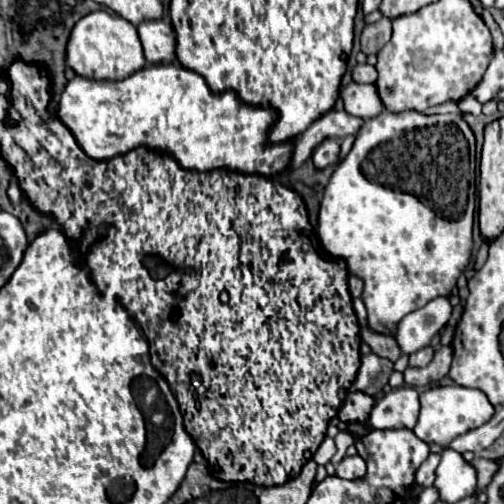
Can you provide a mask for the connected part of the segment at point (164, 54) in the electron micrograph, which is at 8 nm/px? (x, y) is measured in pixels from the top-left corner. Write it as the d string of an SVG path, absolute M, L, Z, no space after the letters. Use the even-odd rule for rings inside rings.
M143 21L137 25L147 63L173 63L175 61L175 31L163 21Z

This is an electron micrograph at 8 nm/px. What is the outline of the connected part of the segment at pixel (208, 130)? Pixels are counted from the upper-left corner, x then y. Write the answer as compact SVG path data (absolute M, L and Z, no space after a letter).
M147 65L123 81L95 81L85 77L71 79L57 105L57 117L73 133L79 147L95 161L107 161L117 155L125 155L137 147L173 155L183 169L211 171L211 169L233 169L241 173L259 173L275 177L289 163L293 145L275 143L267 145L267 131L275 121L273 109L261 109L241 103L233 91L213 95L205 79L181 65Z

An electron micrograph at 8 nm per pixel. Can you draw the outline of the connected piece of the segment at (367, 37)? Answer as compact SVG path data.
M381 17L377 23L373 25L365 25L363 29L363 35L361 35L361 51L365 55L371 55L371 53L379 53L381 47L385 47L391 39L391 21L387 17Z

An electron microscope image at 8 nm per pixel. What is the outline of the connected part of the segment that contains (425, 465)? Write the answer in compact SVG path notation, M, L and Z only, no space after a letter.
M431 453L431 455L421 463L421 467L417 469L417 473L415 473L415 483L421 485L421 487L433 485L433 475L435 475L435 471L437 471L437 463L439 463L439 461L441 461L441 455L439 455L439 453Z

